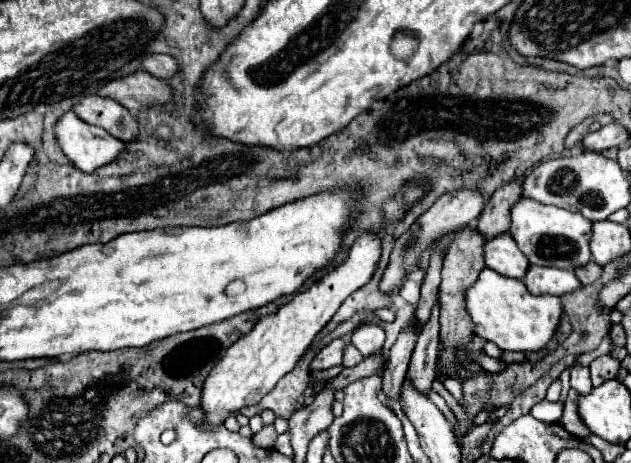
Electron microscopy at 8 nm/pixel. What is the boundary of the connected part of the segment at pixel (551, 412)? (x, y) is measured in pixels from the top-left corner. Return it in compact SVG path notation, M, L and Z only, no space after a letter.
M540 401L538 405L532 407L530 411L536 419L548 421L548 423L558 423L562 417L562 403L550 403L550 401Z

